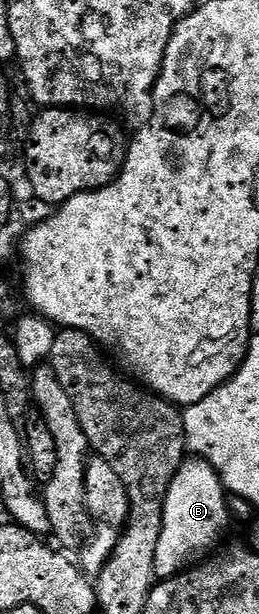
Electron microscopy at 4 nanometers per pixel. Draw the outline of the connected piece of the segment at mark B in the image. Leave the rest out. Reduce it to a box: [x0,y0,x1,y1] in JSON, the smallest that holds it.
[155,457,231,579]

